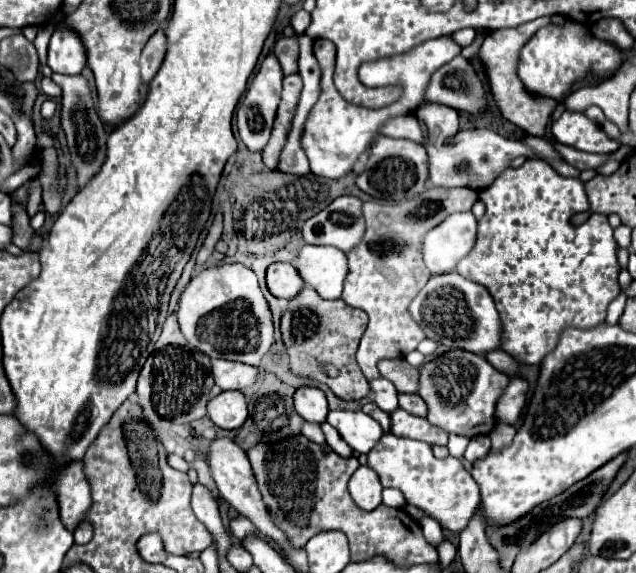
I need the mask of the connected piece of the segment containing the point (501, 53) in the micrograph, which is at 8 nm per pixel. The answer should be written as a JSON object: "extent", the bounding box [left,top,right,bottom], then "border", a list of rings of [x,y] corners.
{"extent":[479,17,557,137],"border":[[[539,17],[535,21],[523,23],[513,29],[489,31],[485,37],[485,45],[479,51],[479,57],[481,57],[483,65],[487,67],[491,91],[495,95],[495,101],[497,101],[503,117],[509,119],[511,123],[515,123],[527,135],[535,135],[535,137],[545,137],[545,127],[557,109],[557,101],[551,97],[539,97],[539,95],[533,95],[531,91],[527,91],[527,87],[523,83],[519,83],[519,75],[517,75],[515,67],[517,67],[519,53],[525,47],[525,43],[535,35],[537,29],[541,29],[543,25],[549,25],[549,23],[551,23],[551,17]]]}

